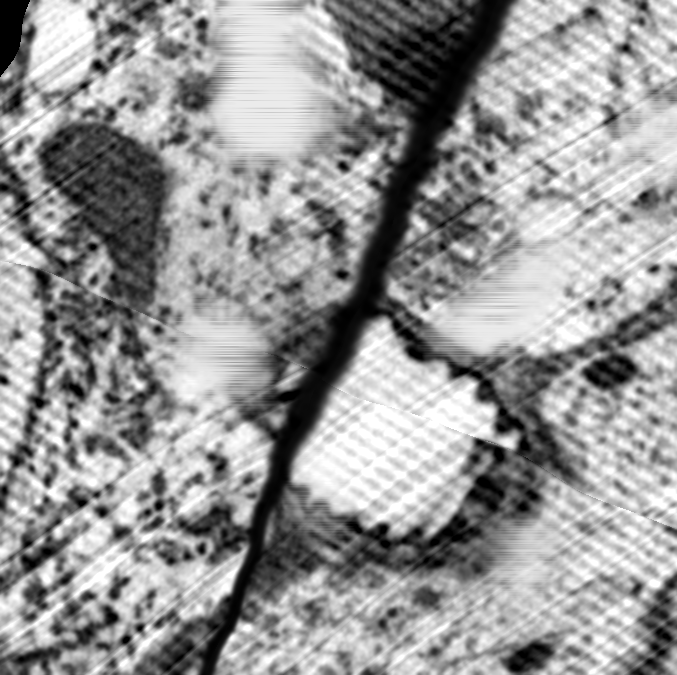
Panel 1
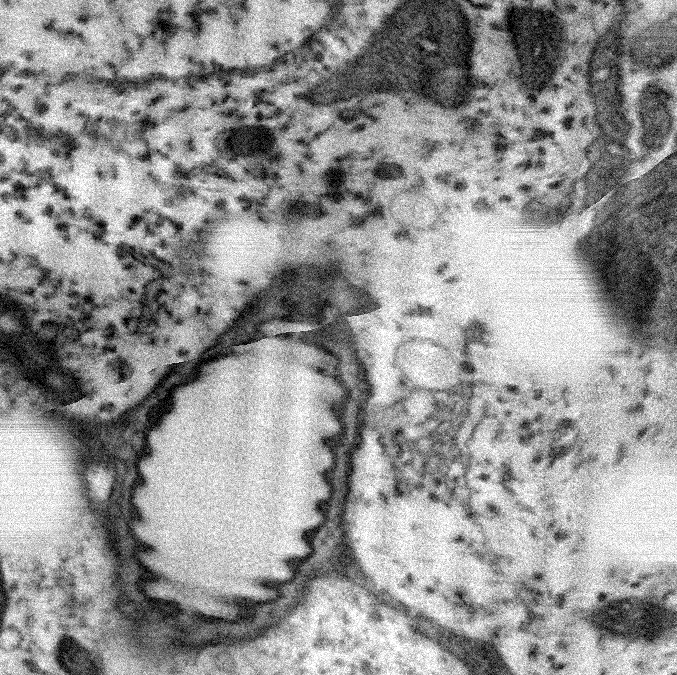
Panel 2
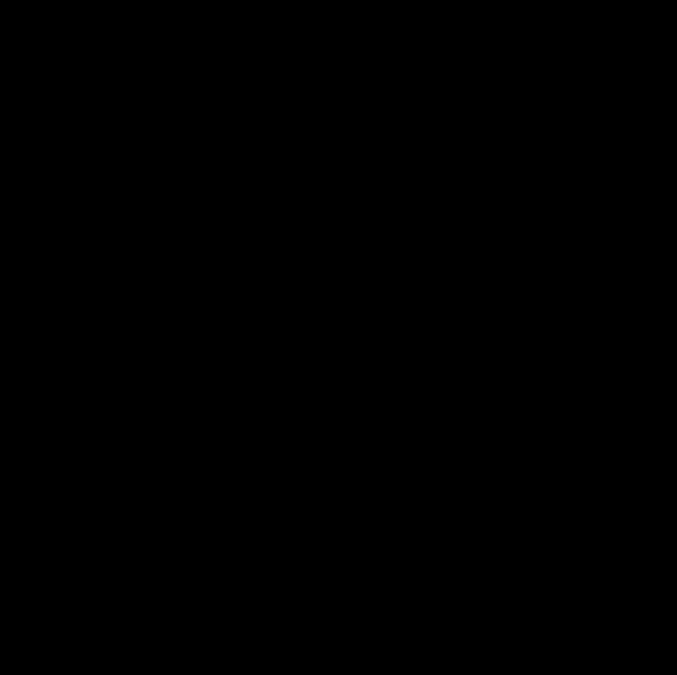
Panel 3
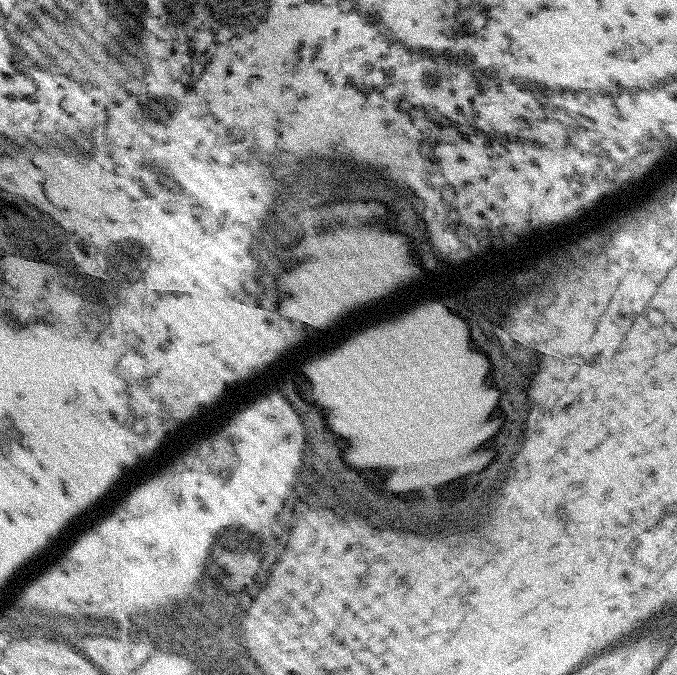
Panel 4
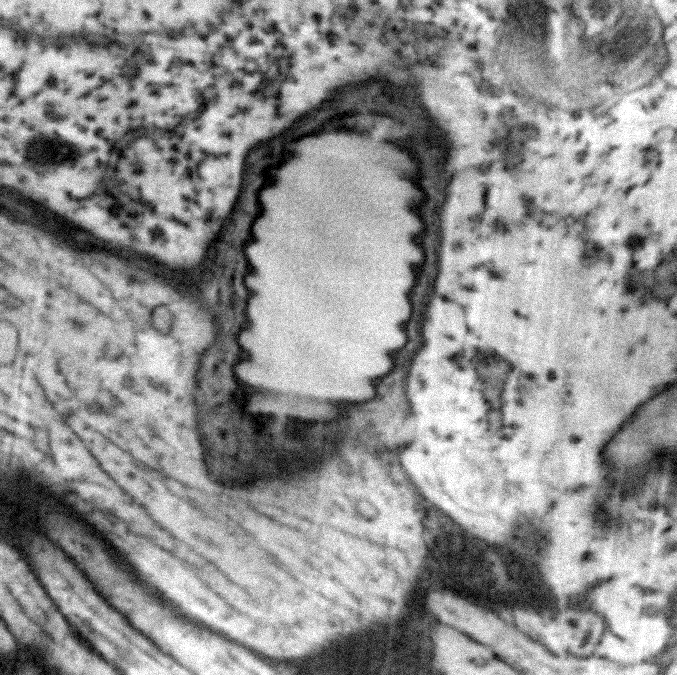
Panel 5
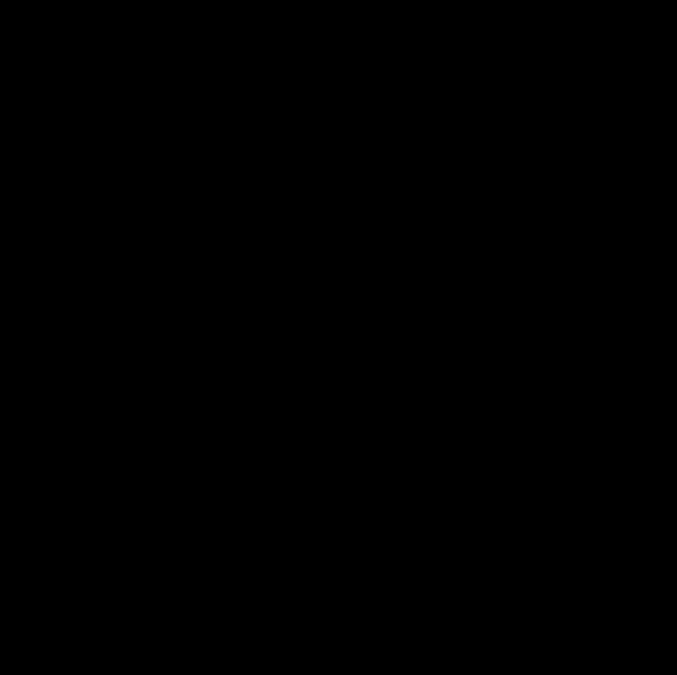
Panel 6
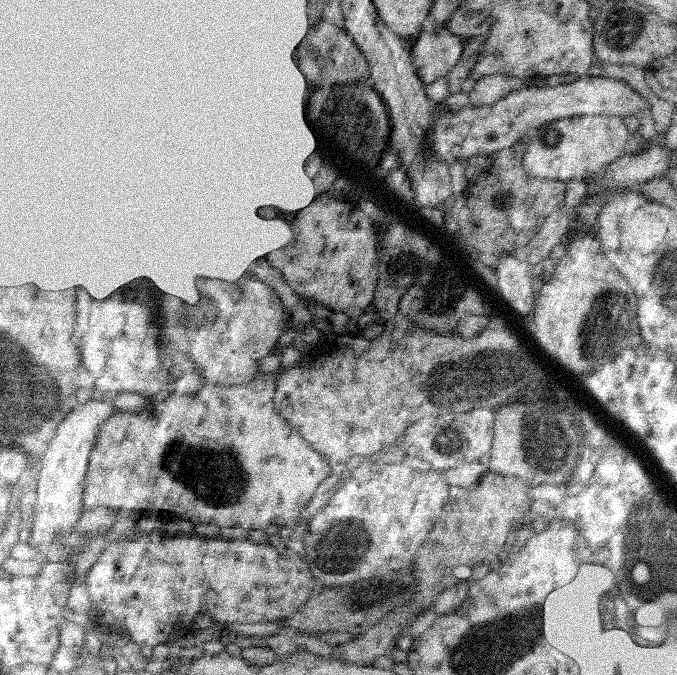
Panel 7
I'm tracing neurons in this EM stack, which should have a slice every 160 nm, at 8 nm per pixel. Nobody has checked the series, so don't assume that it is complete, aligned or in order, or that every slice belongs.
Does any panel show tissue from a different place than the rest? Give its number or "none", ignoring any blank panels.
7

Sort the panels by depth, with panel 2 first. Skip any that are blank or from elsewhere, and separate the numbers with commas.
2, 1, 4, 5

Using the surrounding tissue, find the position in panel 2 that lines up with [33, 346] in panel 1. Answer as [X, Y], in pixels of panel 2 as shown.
[241, 54]

